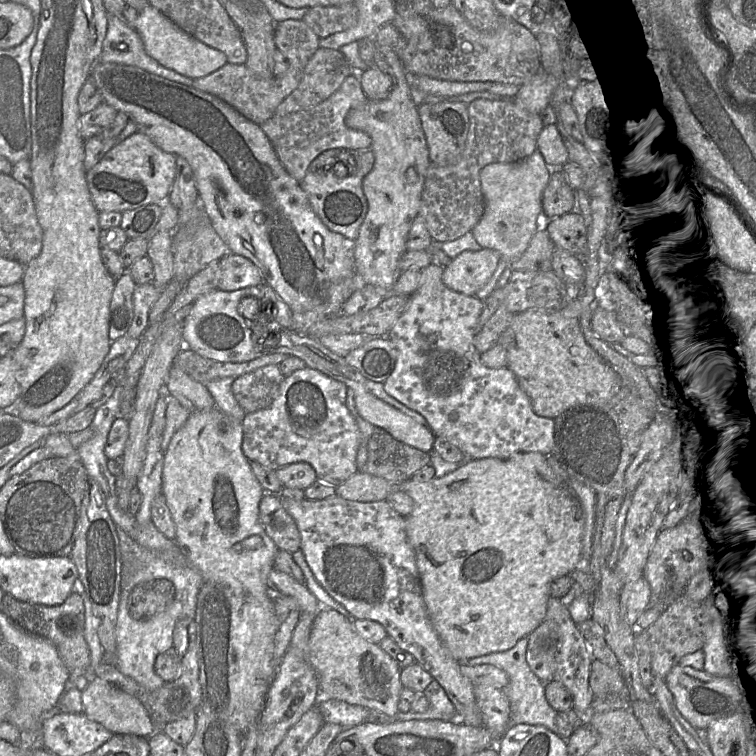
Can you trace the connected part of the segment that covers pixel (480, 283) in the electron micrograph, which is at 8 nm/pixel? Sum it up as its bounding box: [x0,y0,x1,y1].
[442,249,499,295]

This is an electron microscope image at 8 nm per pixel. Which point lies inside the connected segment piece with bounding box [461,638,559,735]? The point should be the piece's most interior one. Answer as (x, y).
(525, 692)

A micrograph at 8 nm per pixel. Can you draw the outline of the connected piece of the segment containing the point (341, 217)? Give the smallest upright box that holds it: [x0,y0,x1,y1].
[299,149,374,240]

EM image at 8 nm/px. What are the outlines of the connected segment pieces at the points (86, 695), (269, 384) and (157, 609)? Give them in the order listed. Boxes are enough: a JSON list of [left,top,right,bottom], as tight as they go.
[[78,678,155,737],[232,365,284,413],[129,579,175,621]]

